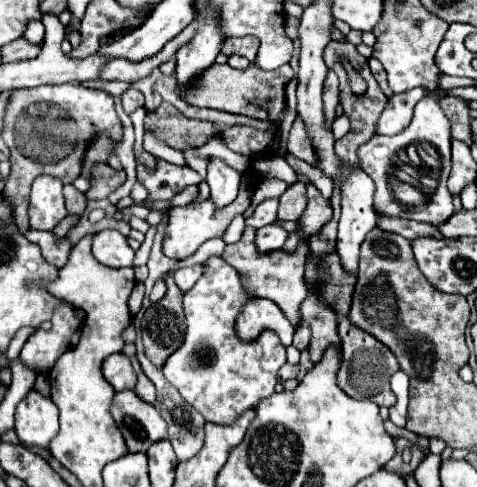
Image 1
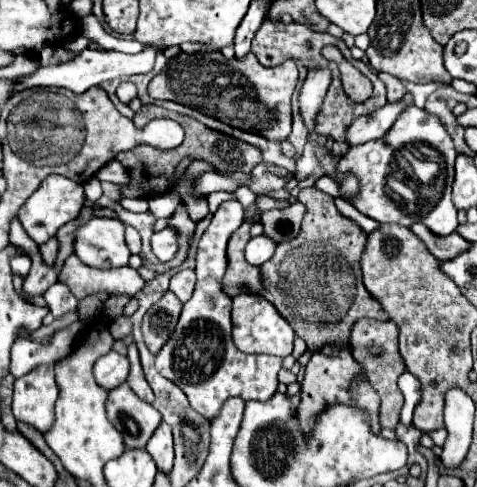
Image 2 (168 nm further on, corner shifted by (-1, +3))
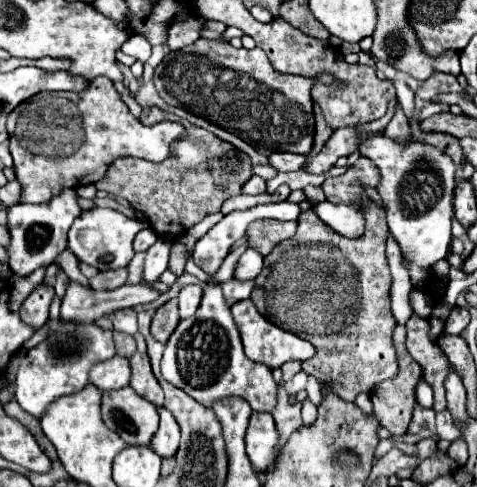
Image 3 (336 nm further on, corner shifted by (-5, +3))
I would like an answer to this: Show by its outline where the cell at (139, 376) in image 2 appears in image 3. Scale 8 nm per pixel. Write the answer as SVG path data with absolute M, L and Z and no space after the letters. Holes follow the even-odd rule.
M138 332L138 334L134 334L134 338L136 338L136 344L138 344L138 350L136 350L134 356L130 358L130 368L132 368L130 386L132 386L142 398L146 398L148 402L152 402L152 404L156 404L156 406L162 406L162 402L164 402L164 392L162 392L160 384L156 382L156 378L154 378L154 374L152 374L150 360L148 360L148 354L146 354L144 336Z

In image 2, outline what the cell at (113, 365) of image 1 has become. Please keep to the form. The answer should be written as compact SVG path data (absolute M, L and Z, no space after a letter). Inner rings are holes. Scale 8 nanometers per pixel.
M114 350L104 354L104 356L100 356L96 360L96 364L94 364L94 378L106 390L112 390L118 384L124 384L128 372L130 372L128 358L118 354L118 352L114 352Z

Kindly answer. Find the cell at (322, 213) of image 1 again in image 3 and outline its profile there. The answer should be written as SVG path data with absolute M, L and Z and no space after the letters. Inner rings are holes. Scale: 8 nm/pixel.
M360 156L358 164L350 166L344 176L326 178L322 184L322 190L326 194L326 200L330 202L344 202L352 204L358 200L362 204L364 216L366 216L366 232L358 240L350 240L346 236L338 236L332 228L326 228L314 216L314 210L308 208L300 214L298 232L294 238L280 242L266 258L264 268L256 278L256 288L252 292L252 300L258 306L258 310L276 326L298 334L300 338L314 344L316 354L314 358L306 360L302 364L302 370L306 374L316 376L320 382L328 380L334 384L334 392L344 400L354 400L360 392L370 392L372 386L376 386L382 380L394 378L398 372L396 364L396 352L392 344L392 330L396 326L396 318L390 310L390 284L392 276L388 270L386 260L386 216L382 206L378 206L374 200L368 198L366 188L378 188L380 184L380 172L374 166L372 160Z

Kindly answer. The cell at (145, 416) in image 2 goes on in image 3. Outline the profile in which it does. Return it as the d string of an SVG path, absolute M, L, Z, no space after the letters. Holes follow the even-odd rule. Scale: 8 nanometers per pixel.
M130 386L120 390L110 390L102 394L102 420L104 424L114 430L126 444L130 446L148 446L154 432L158 430L158 408L138 396Z

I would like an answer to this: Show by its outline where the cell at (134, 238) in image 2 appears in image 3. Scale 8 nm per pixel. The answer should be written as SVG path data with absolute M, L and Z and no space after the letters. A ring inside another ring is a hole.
M150 228L142 230L142 232L136 234L136 238L134 238L134 252L144 252L144 250L148 250L156 240L158 240L158 236L156 236Z

